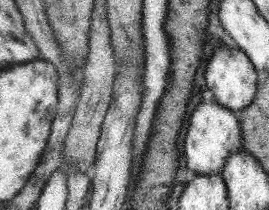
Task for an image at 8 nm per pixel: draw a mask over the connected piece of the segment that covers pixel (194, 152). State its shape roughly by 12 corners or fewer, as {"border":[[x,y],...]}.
{"border":[[200,102],[183,139],[186,167],[219,175],[238,147],[238,119]]}

